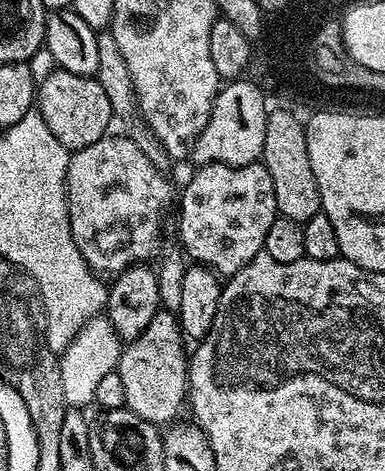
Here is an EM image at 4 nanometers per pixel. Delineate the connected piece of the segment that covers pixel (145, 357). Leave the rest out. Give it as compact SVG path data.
M159 311L137 338L123 346L120 355L118 372L122 391L126 391L125 406L157 427L171 422L180 404L183 406L186 401L189 358L186 349L184 353L184 344L175 312Z

